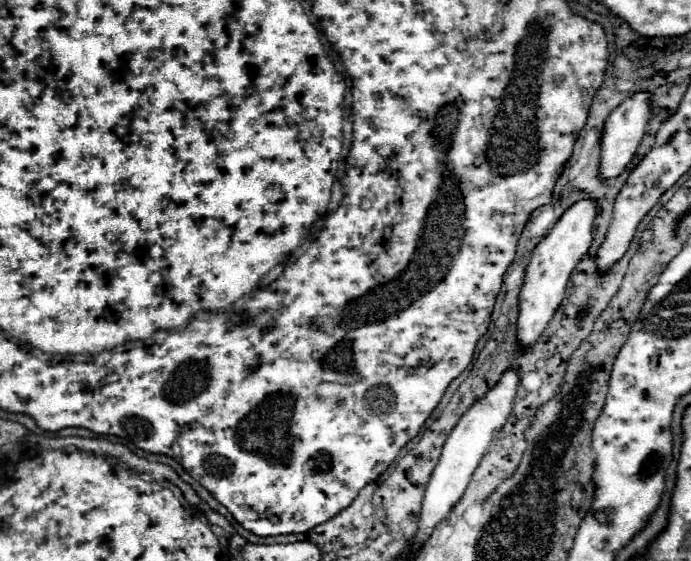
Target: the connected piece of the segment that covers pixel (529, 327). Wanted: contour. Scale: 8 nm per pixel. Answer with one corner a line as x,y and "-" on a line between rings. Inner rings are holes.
582,199
570,205
558,223
552,227
552,231
534,247
530,255
530,263
526,267
526,279
520,291
520,317
518,317
518,341
524,347
530,347
546,329
548,321
552,319
554,311
564,299
566,293
566,283
570,279
570,273
574,267
580,263
580,259
588,253
592,245
592,229
594,229
594,219
598,215
600,207
594,199

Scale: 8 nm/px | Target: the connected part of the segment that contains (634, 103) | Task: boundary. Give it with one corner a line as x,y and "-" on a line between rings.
648,91
634,93
608,115
608,119
604,123
604,133
602,133
602,163
600,163
602,179
618,177
624,171
624,167
632,161
642,137
648,131
648,121
650,121
650,113
652,113
650,97
652,95

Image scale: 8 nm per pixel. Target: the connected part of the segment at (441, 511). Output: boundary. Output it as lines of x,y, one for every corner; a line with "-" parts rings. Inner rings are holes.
514,367
506,369
502,373
502,377
498,379
498,383
494,387
490,387
484,397
474,401
474,405
462,415
458,425
448,435
444,449
442,449
442,455
440,455
440,459
438,459
438,463
430,475
430,481
426,485
424,503
422,503
422,511
420,511
420,531
416,535
416,541
424,541
432,533
432,529
446,517
446,513
464,495
466,485
470,483
474,469
478,467
478,463
486,455
486,451
492,447
496,433
504,427
504,423
508,421
508,417
512,413
512,403
516,397
518,381
520,381
518,369
514,369

